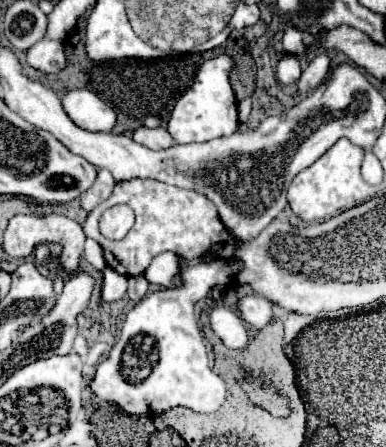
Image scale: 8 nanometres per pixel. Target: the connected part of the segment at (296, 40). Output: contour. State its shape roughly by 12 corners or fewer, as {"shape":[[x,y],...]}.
{"shape":[[284,26],[284,50],[304,56],[302,32]]}

